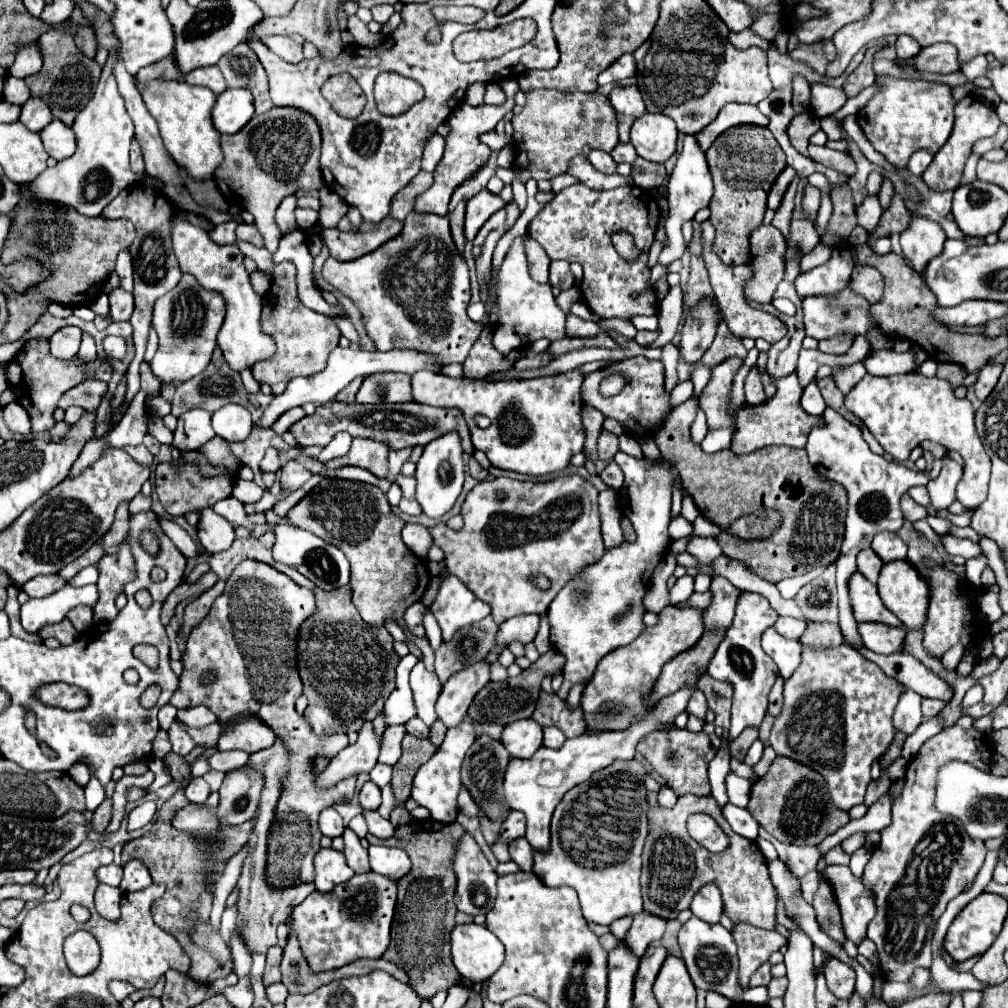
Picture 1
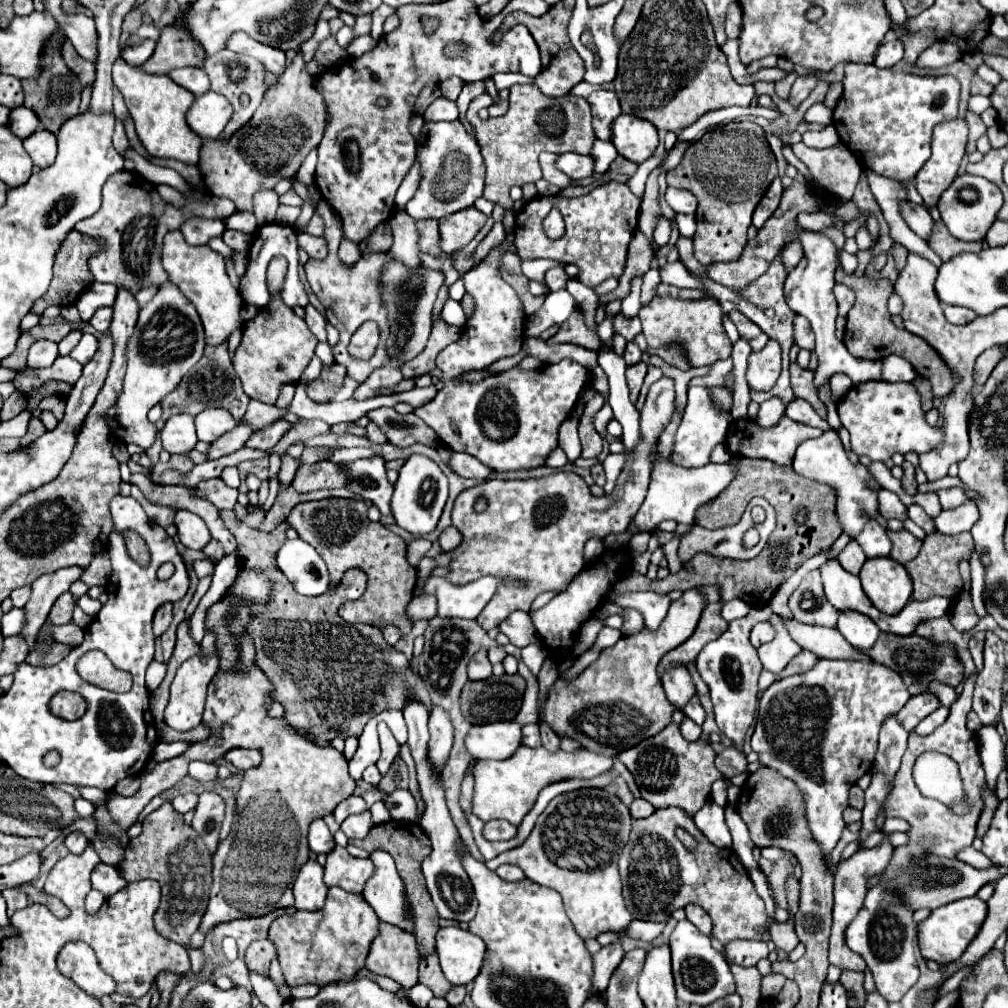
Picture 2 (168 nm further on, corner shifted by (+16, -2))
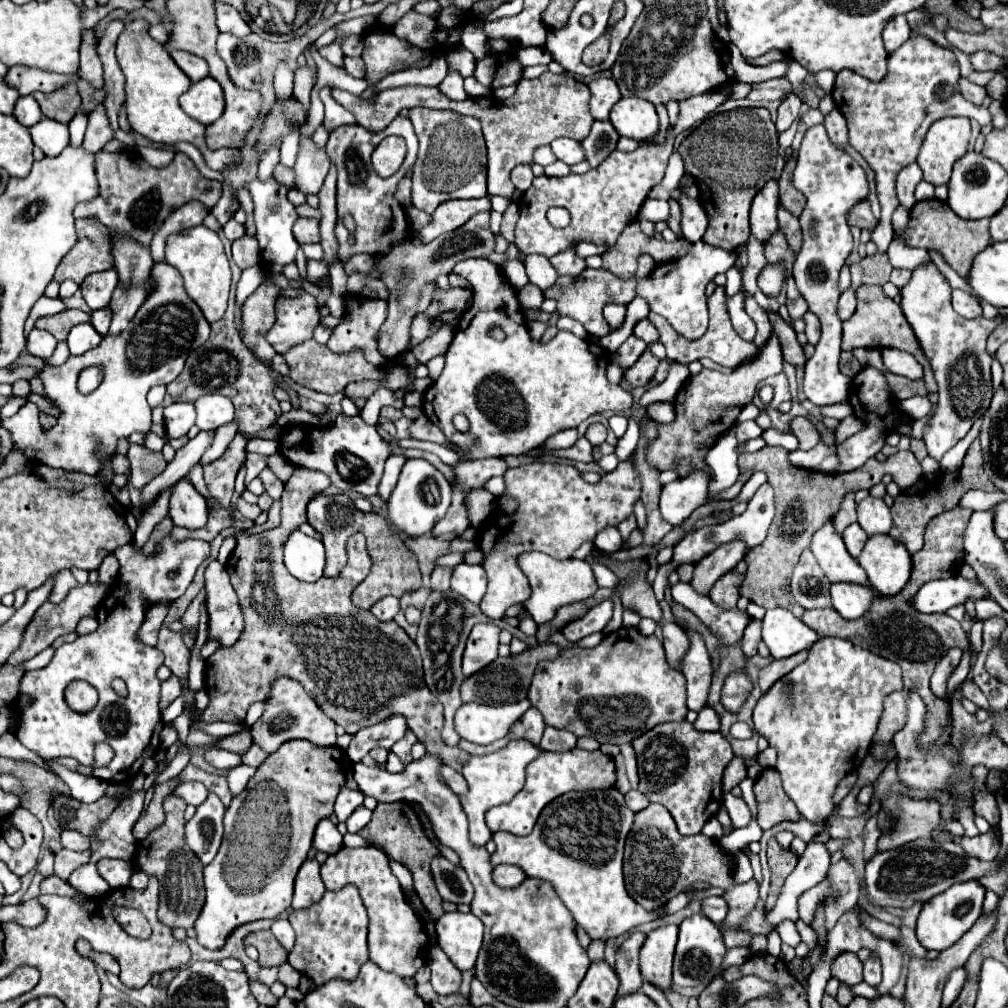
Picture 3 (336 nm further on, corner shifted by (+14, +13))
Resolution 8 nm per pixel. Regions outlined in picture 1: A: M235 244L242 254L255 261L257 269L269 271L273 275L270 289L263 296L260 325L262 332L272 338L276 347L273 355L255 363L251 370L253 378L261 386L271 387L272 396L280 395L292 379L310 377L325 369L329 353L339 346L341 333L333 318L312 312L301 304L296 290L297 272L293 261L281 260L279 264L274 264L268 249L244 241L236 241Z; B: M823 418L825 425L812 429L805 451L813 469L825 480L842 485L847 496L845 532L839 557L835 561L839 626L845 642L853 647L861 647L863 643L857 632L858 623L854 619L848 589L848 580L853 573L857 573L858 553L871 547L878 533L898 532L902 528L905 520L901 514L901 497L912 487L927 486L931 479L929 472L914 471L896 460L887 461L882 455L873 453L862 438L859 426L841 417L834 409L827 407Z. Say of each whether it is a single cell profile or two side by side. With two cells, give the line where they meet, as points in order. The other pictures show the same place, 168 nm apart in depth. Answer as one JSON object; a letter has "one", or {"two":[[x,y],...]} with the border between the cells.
{"A":"one","B":"one"}

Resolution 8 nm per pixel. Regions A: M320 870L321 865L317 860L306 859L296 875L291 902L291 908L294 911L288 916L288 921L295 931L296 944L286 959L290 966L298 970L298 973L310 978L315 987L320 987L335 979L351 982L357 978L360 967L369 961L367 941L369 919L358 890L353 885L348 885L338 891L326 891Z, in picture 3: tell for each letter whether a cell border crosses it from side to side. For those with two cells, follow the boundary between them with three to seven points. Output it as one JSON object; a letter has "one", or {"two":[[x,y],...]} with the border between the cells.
{"A":{"two":[[326,891],[317,902],[294,911]]}}

